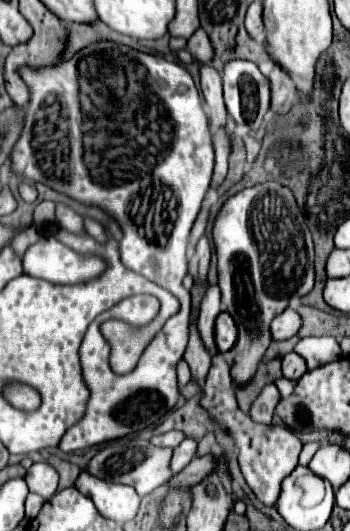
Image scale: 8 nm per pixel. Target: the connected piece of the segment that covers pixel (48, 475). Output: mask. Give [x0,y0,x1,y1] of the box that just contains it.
[25,462,59,500]

